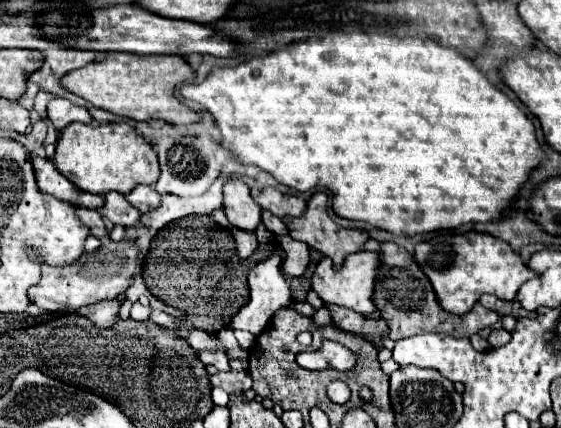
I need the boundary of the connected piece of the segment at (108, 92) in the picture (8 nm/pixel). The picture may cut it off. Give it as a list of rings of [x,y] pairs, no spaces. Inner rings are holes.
[[[109,53],[101,61],[93,61],[81,69],[67,73],[61,79],[61,85],[67,87],[71,93],[83,97],[85,101],[93,103],[95,107],[111,111],[115,115],[123,115],[135,121],[163,119],[175,125],[189,125],[201,121],[201,117],[175,97],[175,87],[193,77],[195,71],[185,61],[185,57]]]

